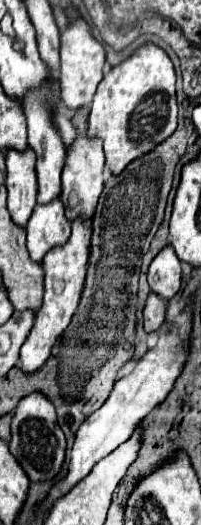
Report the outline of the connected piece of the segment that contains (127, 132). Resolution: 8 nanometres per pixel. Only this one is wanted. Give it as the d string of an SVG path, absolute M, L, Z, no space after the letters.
M154 43L140 45L130 57L126 57L122 63L112 67L100 81L94 101L90 105L92 111L90 111L88 123L90 123L90 135L98 135L104 141L106 163L110 165L114 175L118 175L132 159L142 157L144 153L152 151L160 141L164 141L166 137L170 137L174 133L176 119L178 119L178 103L176 103L174 83L176 83L174 65L172 65L168 53Z

